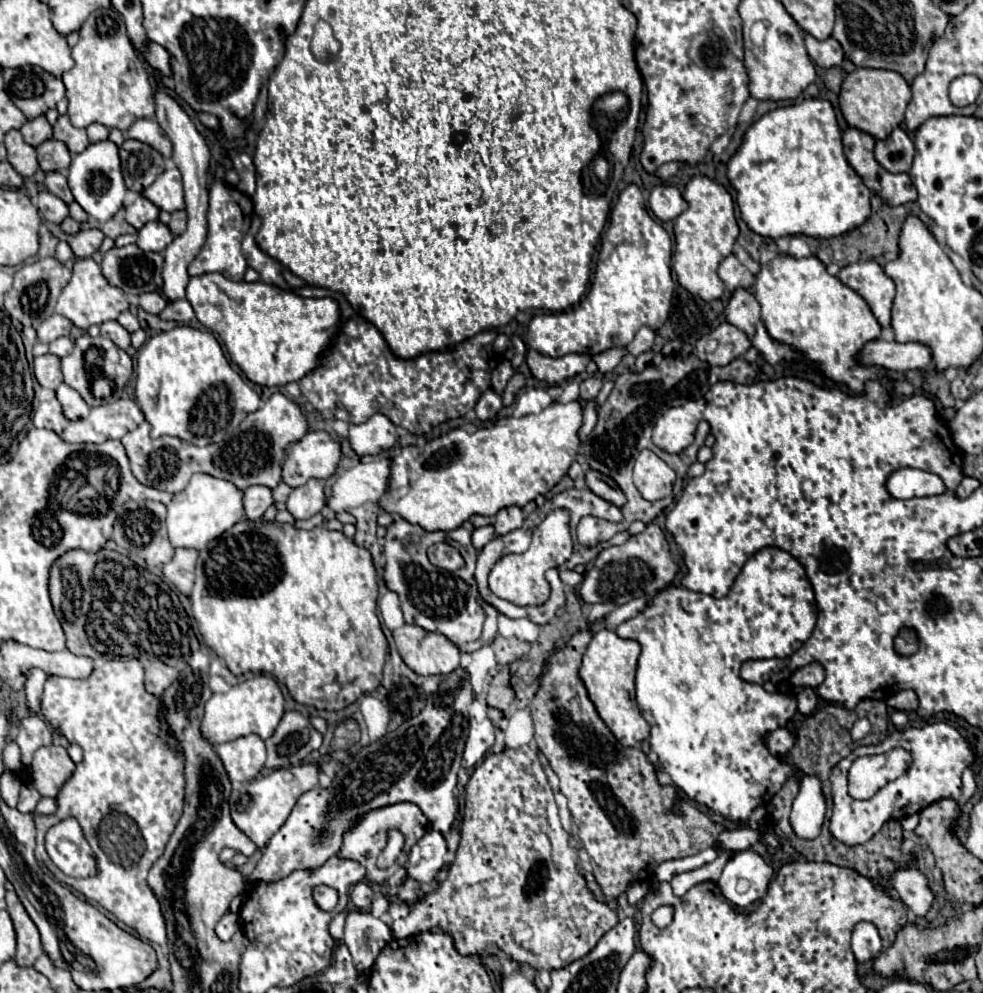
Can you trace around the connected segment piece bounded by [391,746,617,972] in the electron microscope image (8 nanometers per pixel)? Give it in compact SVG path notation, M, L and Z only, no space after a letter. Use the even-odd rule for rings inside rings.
M519 746L487 756L471 774L465 798L461 842L455 860L449 864L447 878L419 898L407 918L391 924L393 938L439 928L453 936L459 954L489 956L503 950L517 964L529 964L547 972L585 958L601 936L617 924L617 912L599 902L577 872L577 854L569 848L569 834L561 828L555 796L537 754L529 746Z

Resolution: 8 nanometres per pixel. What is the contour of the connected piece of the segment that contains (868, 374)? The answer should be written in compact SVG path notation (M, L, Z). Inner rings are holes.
M777 254L755 276L755 298L761 304L761 320L765 326L769 324L771 338L801 350L807 362L819 364L831 380L845 382L853 394L861 396L867 380L885 380L881 376L883 368L867 368L857 362L863 344L879 338L877 318L857 292L825 270L817 256L795 258Z

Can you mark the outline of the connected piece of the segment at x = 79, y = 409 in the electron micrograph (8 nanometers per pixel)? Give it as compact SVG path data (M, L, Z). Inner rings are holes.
M61 384L55 392L57 392L57 400L63 406L63 414L65 414L67 420L87 418L87 414L89 414L91 408L83 402L83 398L75 390L71 390L67 384Z

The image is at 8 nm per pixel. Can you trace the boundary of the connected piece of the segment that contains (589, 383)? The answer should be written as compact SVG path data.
M585 378L583 382L581 382L581 400L593 400L597 394L599 394L599 390L601 390L601 386L603 386L603 382L599 380L599 378Z

